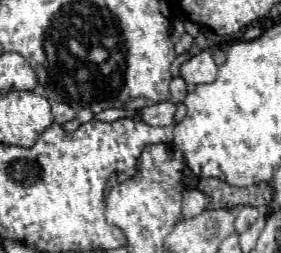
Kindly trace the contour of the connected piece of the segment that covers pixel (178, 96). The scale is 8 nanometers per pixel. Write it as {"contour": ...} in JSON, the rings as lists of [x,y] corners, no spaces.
{"contour":[[[180,76],[172,78],[172,82],[170,82],[170,94],[172,94],[172,102],[174,104],[178,104],[178,102],[184,100],[184,96],[186,96],[186,82]]]}

